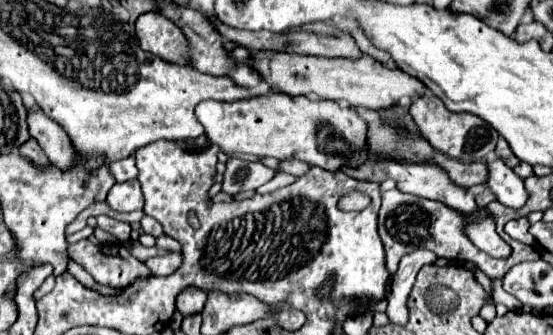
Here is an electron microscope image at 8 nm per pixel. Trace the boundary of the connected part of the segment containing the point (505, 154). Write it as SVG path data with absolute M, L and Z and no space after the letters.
M500 136L498 138L498 146L496 146L496 156L500 158L500 160L504 160L510 168L514 168L516 164L520 164L520 160L512 154L512 150L510 150L510 146L508 146L508 142Z

